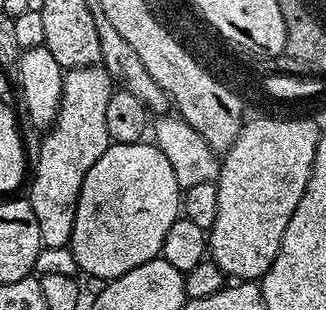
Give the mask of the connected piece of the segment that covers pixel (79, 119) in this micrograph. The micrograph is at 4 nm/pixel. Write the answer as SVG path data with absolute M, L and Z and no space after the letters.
M86 65L80 69L68 69L63 74L63 90L59 100L59 110L55 120L51 122L43 142L39 145L39 158L34 158L33 173L35 178L31 181L31 194L29 200L33 207L33 215L37 215L37 227L41 231L43 248L70 246L75 222L75 208L77 199L81 195L81 187L85 183L85 175L101 155L112 145L109 127L105 127L105 111L109 108L109 99L113 92L113 78L106 69L99 65Z

